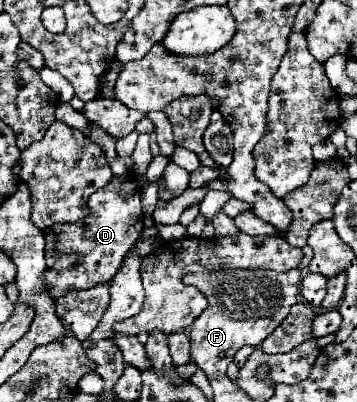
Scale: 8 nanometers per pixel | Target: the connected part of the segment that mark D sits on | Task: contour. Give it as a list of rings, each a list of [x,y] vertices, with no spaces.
[[[112,177],[112,181],[104,189],[92,193],[88,205],[92,205],[92,211],[82,221],[52,227],[58,235],[58,251],[74,251],[80,255],[80,265],[76,269],[62,273],[48,269],[46,287],[52,297],[60,297],[70,289],[88,289],[108,283],[120,269],[124,255],[140,237],[140,221],[144,221],[144,215],[140,213],[140,187],[134,177]]]

